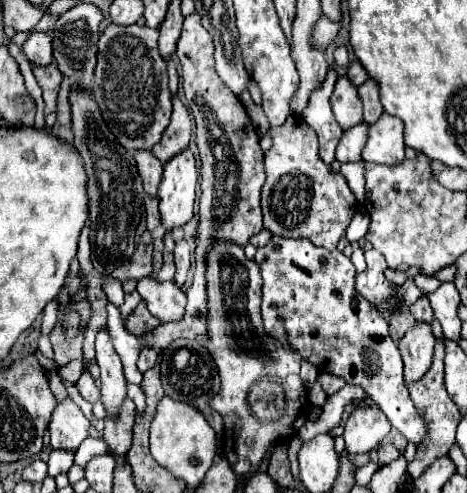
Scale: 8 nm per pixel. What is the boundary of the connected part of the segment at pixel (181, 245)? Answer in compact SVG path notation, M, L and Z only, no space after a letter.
M185 240L175 242L175 266L177 266L177 274L175 274L175 284L181 288L185 284L187 272L189 272L189 264L191 264L191 254L189 254L189 244Z

